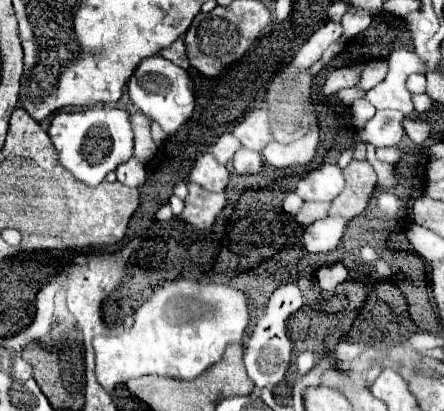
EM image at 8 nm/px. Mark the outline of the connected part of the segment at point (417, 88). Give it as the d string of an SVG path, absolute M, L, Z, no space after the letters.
M417 73L409 75L409 79L407 79L407 89L409 89L411 93L425 93L425 77L423 77L423 75L417 75Z

